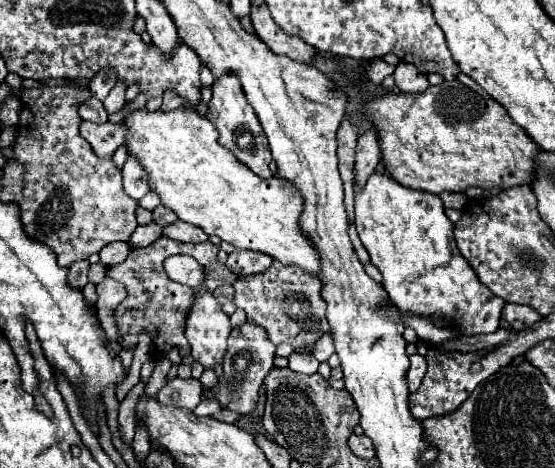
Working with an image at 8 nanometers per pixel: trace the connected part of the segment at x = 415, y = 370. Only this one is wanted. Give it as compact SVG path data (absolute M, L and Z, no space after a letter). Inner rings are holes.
M411 355L411 367L407 371L407 385L409 385L409 391L417 391L421 381L423 381L423 375L425 375L425 369L427 369L427 361L425 357L421 355Z

